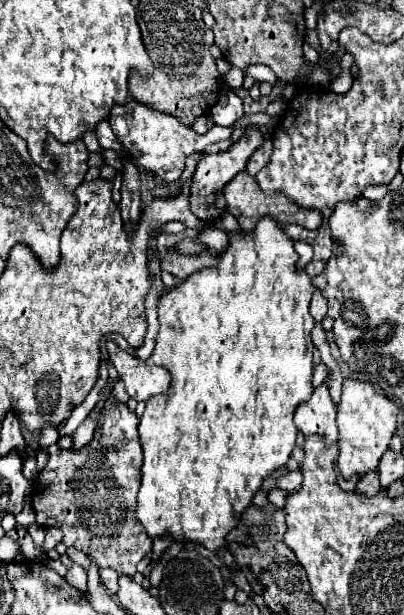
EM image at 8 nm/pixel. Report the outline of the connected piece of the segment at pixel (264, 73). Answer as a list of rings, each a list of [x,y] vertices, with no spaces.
[[[262,64],[248,66],[245,70],[245,74],[254,77],[259,82],[268,82],[272,86],[279,82],[274,72],[269,67]]]

